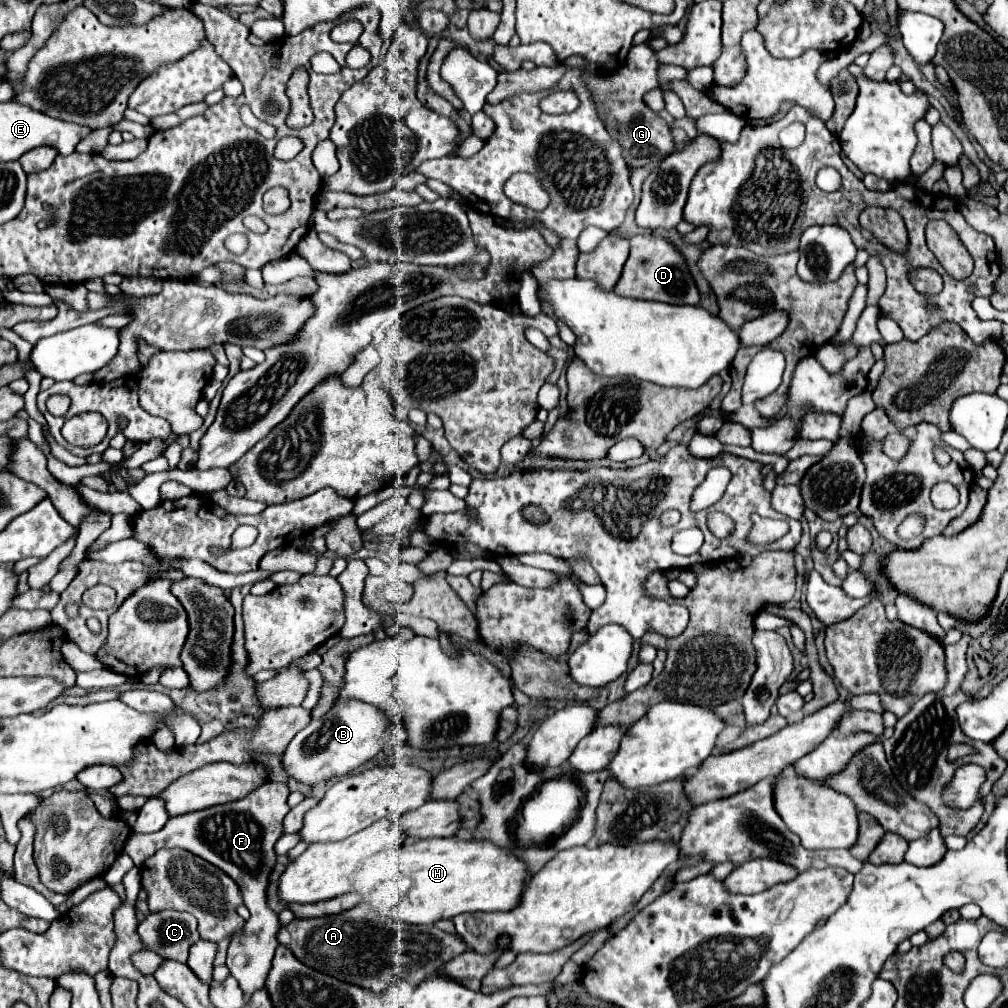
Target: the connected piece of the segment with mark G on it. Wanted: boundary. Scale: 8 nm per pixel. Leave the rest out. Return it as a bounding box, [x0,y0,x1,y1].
[587,42,675,170]

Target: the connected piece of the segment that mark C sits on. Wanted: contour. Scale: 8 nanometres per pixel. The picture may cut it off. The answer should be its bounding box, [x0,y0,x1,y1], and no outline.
[137,910,201,962]

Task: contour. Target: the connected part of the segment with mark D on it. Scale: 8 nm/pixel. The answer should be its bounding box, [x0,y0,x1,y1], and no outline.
[613,234,699,304]

